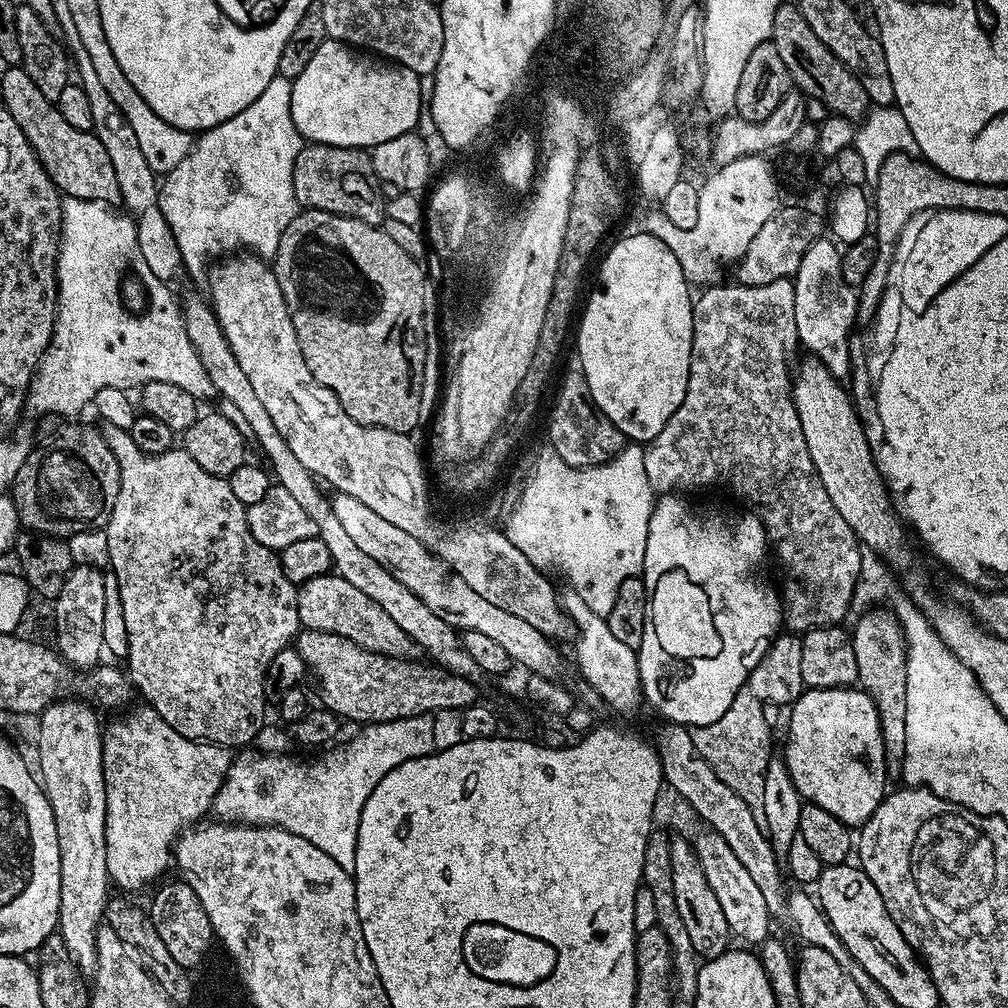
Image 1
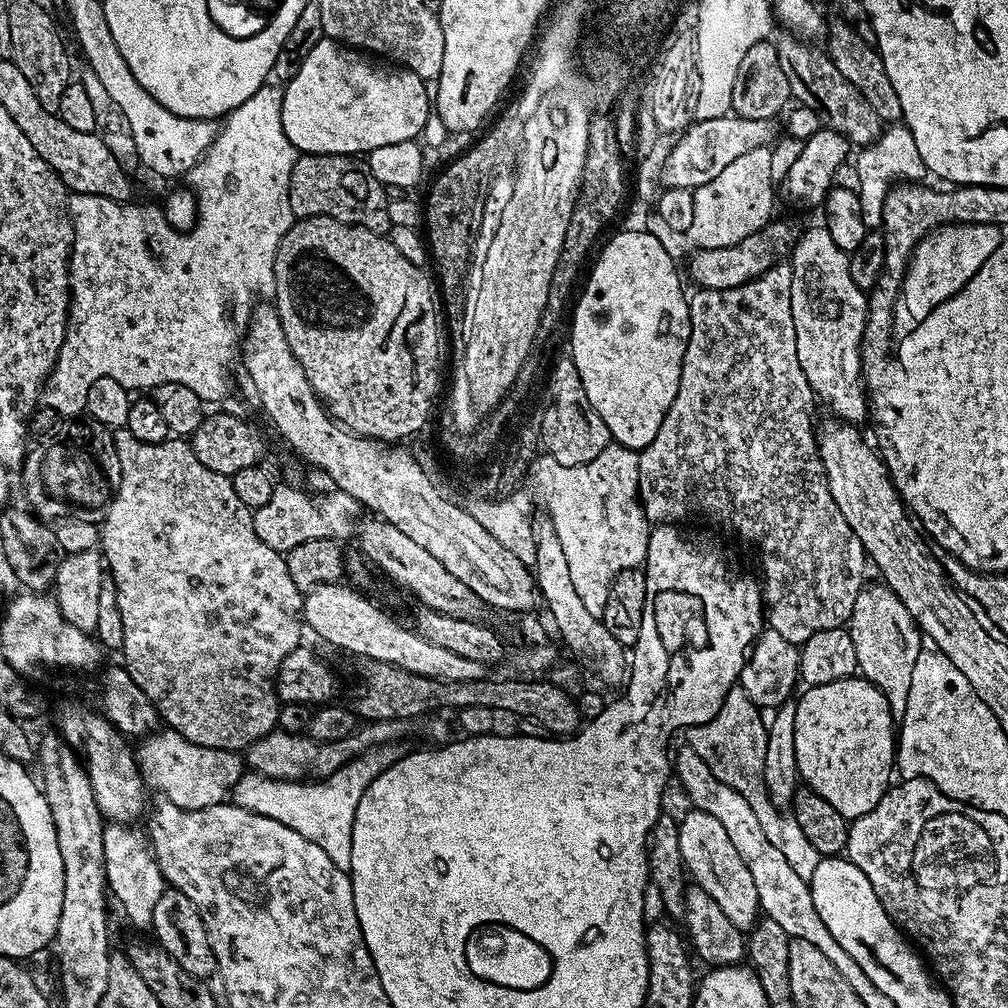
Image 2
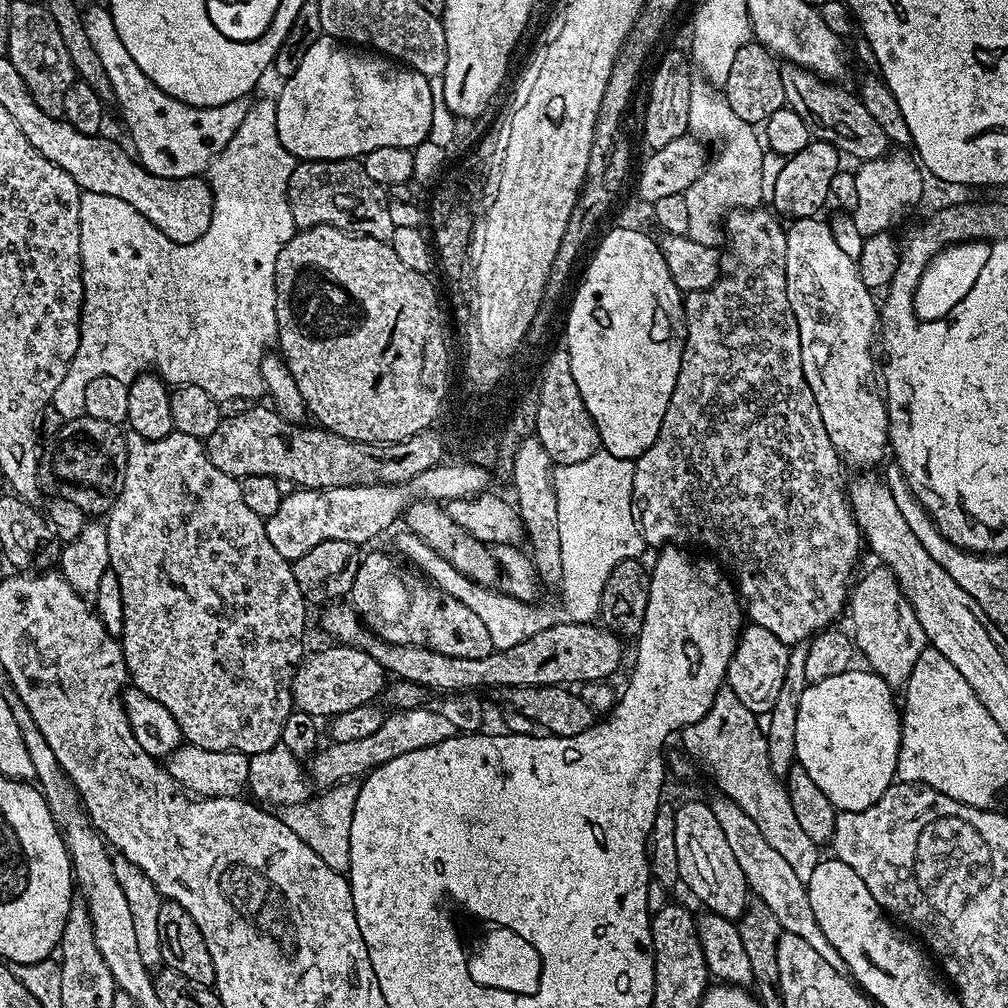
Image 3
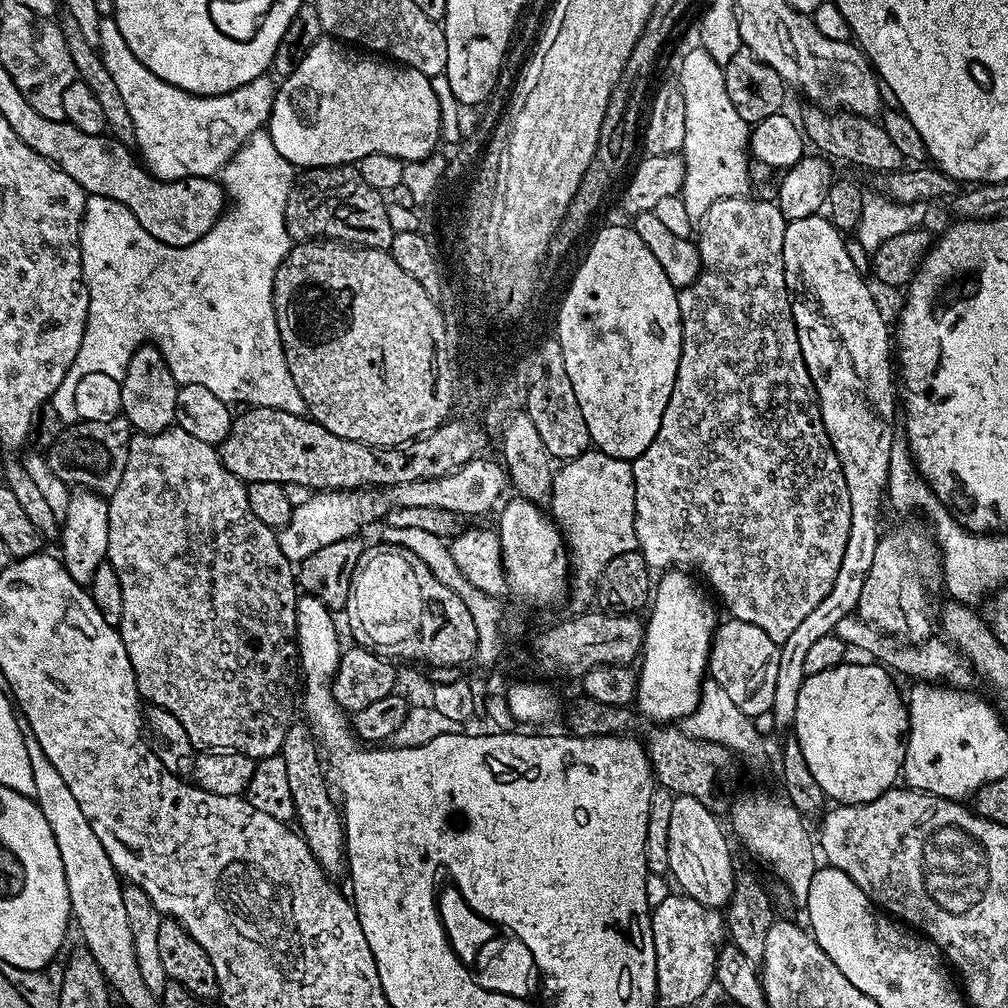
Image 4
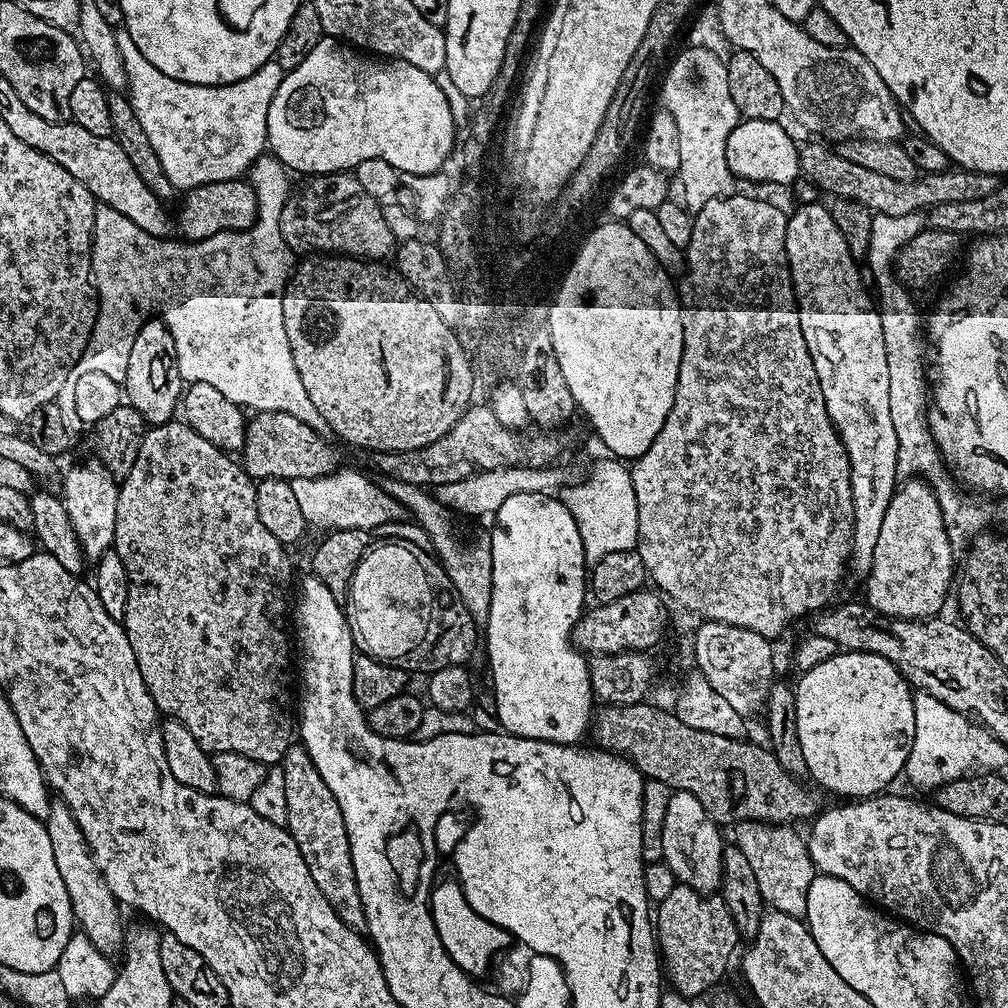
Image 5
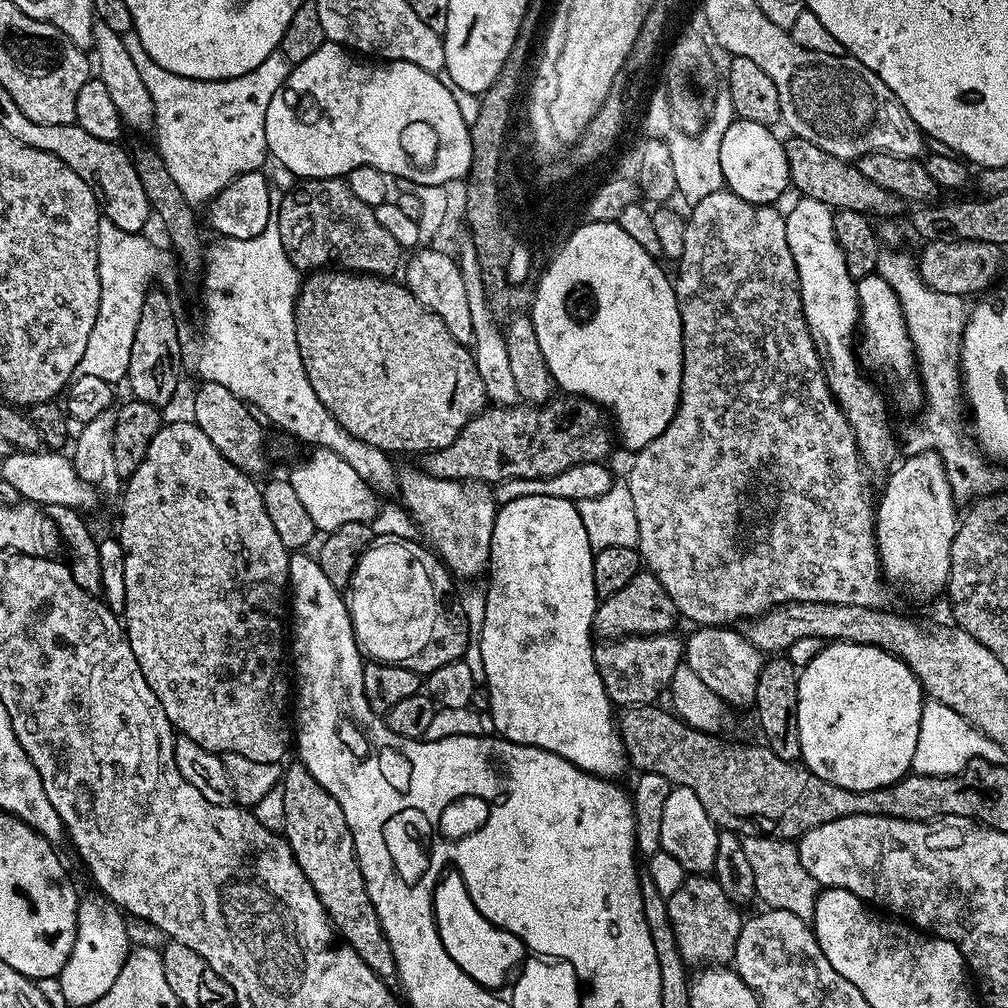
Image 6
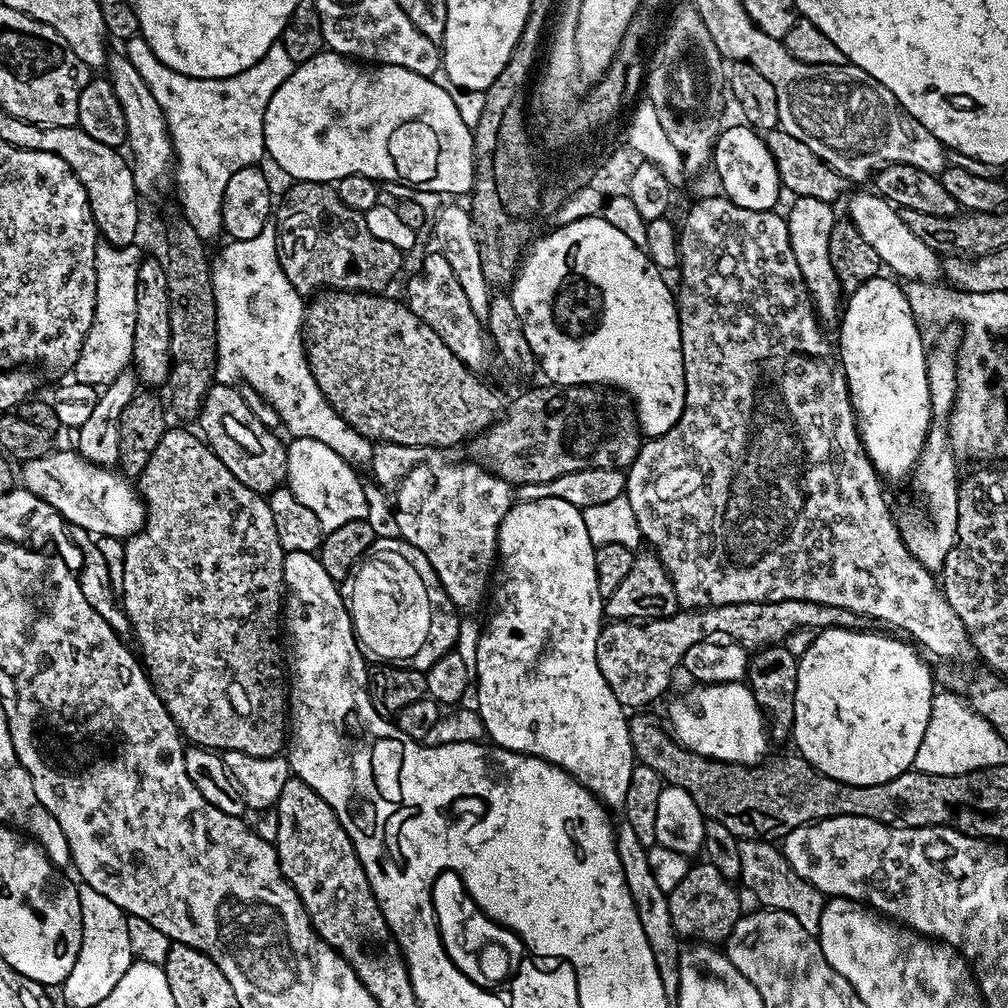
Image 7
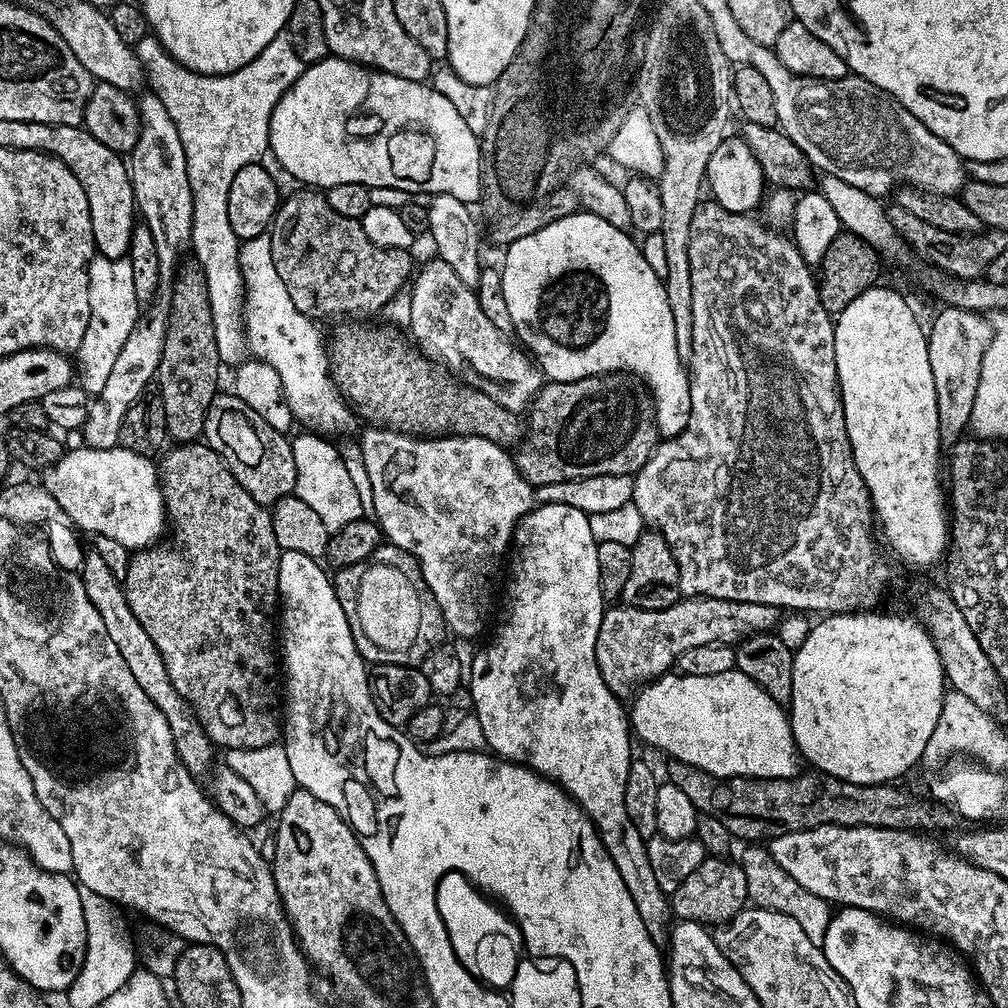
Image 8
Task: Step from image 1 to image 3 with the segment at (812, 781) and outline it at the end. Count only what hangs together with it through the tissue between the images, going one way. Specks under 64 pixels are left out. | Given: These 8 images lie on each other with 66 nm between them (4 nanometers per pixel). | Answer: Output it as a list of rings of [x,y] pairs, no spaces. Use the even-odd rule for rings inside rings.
[[[849,670],[834,674],[834,678],[822,678],[822,682],[809,684],[798,702],[798,730],[794,730],[796,763],[801,764],[810,778],[822,789],[822,794],[840,812],[861,812],[878,798],[897,779],[896,763],[900,753],[902,712],[894,689],[877,672]]]

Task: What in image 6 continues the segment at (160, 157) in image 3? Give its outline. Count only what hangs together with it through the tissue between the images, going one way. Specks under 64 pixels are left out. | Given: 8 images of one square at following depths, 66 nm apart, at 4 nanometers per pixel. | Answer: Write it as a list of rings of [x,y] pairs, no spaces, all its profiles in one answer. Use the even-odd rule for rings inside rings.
[[[125,32],[123,38],[126,51],[130,53],[138,74],[142,74],[142,82],[146,82],[146,90],[154,102],[154,147],[163,158],[175,185],[182,190],[186,202],[193,206],[207,205],[232,180],[265,167],[264,159],[267,161],[270,156],[266,142],[266,110],[270,106],[270,98],[278,94],[290,71],[288,59],[282,53],[278,50],[272,52],[262,62],[258,62],[254,70],[229,80],[195,80],[162,70],[162,66],[158,66],[158,62],[146,54],[136,32]]]

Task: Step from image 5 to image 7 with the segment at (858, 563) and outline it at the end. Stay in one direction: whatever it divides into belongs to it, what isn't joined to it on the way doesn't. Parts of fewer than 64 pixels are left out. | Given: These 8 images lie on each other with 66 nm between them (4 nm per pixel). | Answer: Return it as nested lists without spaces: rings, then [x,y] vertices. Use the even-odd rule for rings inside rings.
[[[795,197],[791,201],[792,209],[786,212],[788,221],[788,233],[790,234],[790,246],[794,250],[794,258],[798,258],[798,270],[802,270],[802,278],[808,287],[808,293],[812,296],[812,304],[816,307],[816,314],[821,321],[835,321],[842,312],[842,291],[834,266],[830,262],[830,249],[828,239],[831,227],[834,226],[837,213],[832,204],[822,202],[818,198]]]

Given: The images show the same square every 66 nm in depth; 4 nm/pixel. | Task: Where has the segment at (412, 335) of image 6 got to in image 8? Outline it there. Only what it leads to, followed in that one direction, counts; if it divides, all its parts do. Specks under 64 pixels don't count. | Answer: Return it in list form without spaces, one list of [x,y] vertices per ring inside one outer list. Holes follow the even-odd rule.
[[[359,323],[349,324],[352,325],[342,329],[332,344],[330,340],[330,371],[333,384],[361,421],[368,420],[364,422],[409,434],[481,436],[501,446],[519,445],[523,441],[526,428],[517,413],[498,406],[498,402],[476,388],[461,386],[407,339],[395,336],[388,328],[359,328],[356,325]]]

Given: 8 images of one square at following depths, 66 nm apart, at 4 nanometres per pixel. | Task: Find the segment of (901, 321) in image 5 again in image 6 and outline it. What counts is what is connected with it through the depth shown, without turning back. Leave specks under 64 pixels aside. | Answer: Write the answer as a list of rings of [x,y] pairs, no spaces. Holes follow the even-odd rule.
[[[898,250],[881,251],[874,272],[888,283],[890,290],[894,290],[894,298],[898,298],[902,308],[906,330],[914,349],[914,364],[918,369],[924,404],[924,413],[909,426],[904,440],[902,436],[903,447],[905,444],[909,448],[907,451],[912,454],[938,453],[953,493],[960,494],[963,488],[968,487],[984,488],[980,490],[1003,489],[1000,488],[1004,484],[1003,470],[995,463],[986,462],[969,433],[960,429],[960,412],[956,409],[956,396],[958,400],[963,395],[960,337],[970,315],[969,301],[960,295],[936,292],[923,282],[912,256],[910,258],[904,252],[894,251]]]

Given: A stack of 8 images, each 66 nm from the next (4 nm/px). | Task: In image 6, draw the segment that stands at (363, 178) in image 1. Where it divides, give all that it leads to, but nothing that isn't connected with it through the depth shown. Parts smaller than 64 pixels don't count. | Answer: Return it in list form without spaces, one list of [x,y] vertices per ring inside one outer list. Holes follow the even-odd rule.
[[[304,178],[296,182],[280,204],[278,223],[290,262],[301,273],[331,266],[345,272],[388,278],[396,267],[396,271],[401,267],[400,244],[379,225],[376,210],[357,198],[343,179]]]

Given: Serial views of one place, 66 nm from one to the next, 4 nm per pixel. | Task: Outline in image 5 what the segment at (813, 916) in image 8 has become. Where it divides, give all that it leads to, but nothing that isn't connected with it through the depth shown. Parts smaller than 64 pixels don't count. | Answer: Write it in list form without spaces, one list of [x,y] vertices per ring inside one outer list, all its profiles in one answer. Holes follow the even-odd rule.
[[[742,820],[735,825],[734,844],[746,854],[765,905],[771,911],[799,916],[806,914],[806,894],[810,882],[818,874],[808,853],[808,842],[786,824],[769,824],[762,820]]]

